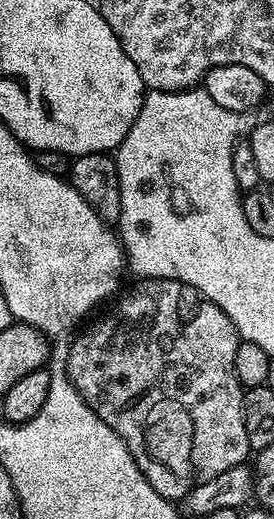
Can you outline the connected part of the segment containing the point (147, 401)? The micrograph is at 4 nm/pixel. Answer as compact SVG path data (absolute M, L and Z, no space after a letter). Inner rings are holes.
M142 278L137 282L139 284L132 285L126 293L123 291L113 301L114 309L107 316L100 317L95 324L87 323L77 333L79 336L75 338L70 352L65 353L66 374L70 377L72 386L81 394L82 401L122 439L124 446L128 446L134 464L142 471L144 478L148 478L152 490L156 490L156 494L160 494L165 500L178 502L200 482L208 482L208 478L216 478L216 474L224 474L224 470L232 470L232 466L237 464L246 464L248 460L246 455L251 455L248 430L244 430L244 410L242 409L244 389L242 383L236 378L234 369L240 337L234 328L234 323L228 318L228 314L224 314L224 310L220 310L220 306L203 298L192 286L181 284L175 280L152 280L149 278Z

